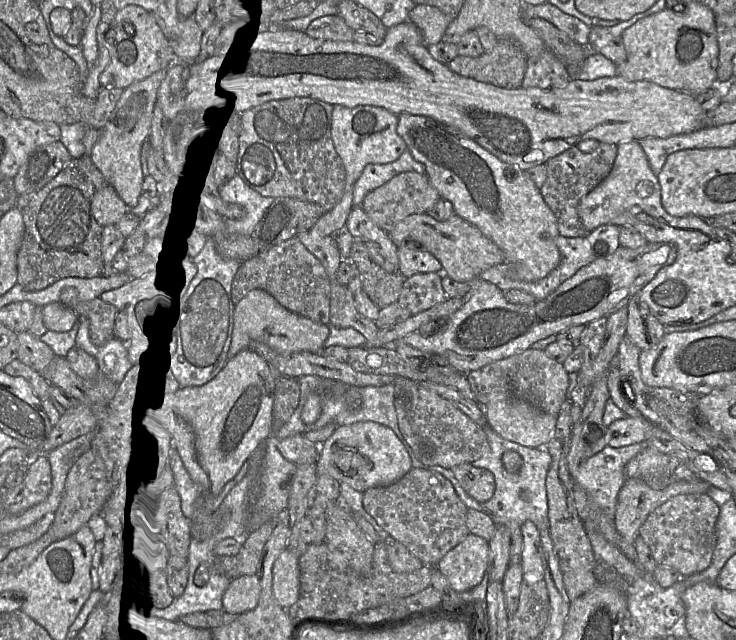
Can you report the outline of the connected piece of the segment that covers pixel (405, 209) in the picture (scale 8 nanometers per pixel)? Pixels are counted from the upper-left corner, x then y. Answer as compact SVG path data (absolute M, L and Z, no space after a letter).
M403 172L369 192L362 203L368 217L381 229L390 232L400 221L413 214L427 213L440 199L426 174Z

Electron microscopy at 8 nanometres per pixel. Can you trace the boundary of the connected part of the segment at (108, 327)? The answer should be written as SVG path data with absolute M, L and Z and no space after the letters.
M68 286L62 289L59 302L72 309L78 316L89 320L89 336L96 345L104 345L116 338L114 332L117 309L100 298L82 301L76 288Z

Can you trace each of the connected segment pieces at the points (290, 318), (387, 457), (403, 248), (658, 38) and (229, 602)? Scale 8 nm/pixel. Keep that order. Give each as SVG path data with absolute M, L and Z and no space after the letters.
M254 289L234 307L232 337L226 361L238 352L250 349L254 341L262 342L283 355L298 352L321 353L329 332L327 325L293 313L280 305L266 291Z
M363 421L338 426L334 433L318 449L317 474L327 474L364 493L370 488L387 487L412 470L411 459L395 432L373 421Z
M405 242L398 248L399 270L405 278L421 273L443 274L440 261L415 242Z
M689 2L682 11L664 8L641 18L625 29L621 40L626 59L616 65L616 74L628 81L650 81L660 86L698 95L716 84L718 43L714 12L699 2Z
M256 574L233 577L222 597L223 610L236 615L248 612L257 606L260 593Z

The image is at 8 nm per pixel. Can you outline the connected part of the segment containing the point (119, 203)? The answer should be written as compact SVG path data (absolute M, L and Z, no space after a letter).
M109 183L95 191L90 206L92 215L102 227L116 225L128 209L127 204Z

